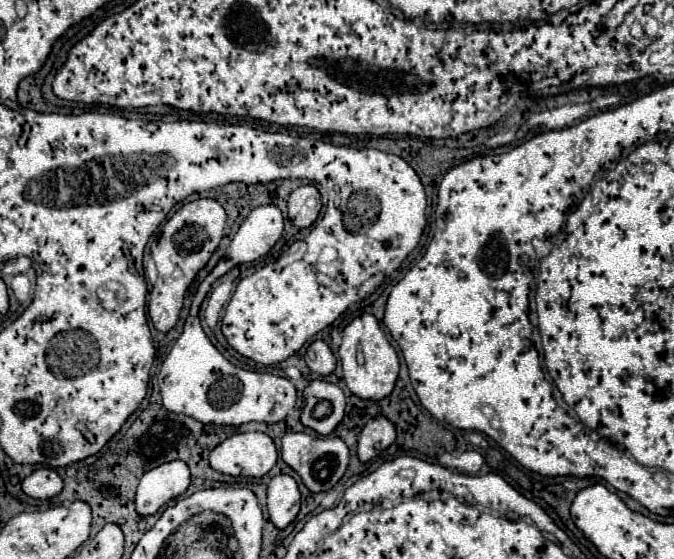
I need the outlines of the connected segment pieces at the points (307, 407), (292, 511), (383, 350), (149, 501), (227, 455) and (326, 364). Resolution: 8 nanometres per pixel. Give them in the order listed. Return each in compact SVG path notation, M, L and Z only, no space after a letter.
M310 380L310 384L304 390L304 406L300 418L306 428L312 428L318 434L328 436L344 418L344 408L346 398L338 384Z
M278 474L268 484L268 514L276 528L286 528L300 510L300 490L292 476Z
M362 314L344 328L338 356L342 362L346 386L354 396L362 400L382 400L384 396L392 392L396 378L398 378L400 362L398 362L396 350L386 340L384 332L380 330L378 320L372 314Z
M172 460L148 470L138 484L136 510L140 516L158 512L166 502L186 492L190 470L182 460Z
M264 432L232 434L210 452L210 466L230 476L264 476L278 458L272 438Z
M316 340L308 346L306 350L306 356L304 356L308 368L320 376L326 376L330 372L334 372L336 368L336 358L334 354L330 352L328 344L324 340Z

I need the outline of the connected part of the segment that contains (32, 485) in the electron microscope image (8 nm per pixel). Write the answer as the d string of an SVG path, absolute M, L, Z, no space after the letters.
M38 468L22 480L22 490L32 498L46 500L62 490L62 478L52 468Z

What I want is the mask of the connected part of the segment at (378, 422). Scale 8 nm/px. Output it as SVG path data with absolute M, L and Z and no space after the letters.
M376 416L370 420L358 438L358 458L362 462L368 462L378 452L388 448L396 440L396 428L386 416Z

